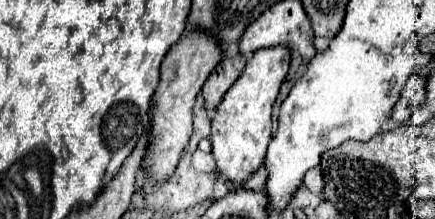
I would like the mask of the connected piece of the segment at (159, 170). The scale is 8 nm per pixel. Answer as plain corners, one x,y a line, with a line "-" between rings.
186,28
180,40
164,56
160,70
160,84
154,92
150,106
152,140
148,146
146,162
142,166
142,170
150,176
150,180
162,182
174,172
192,134
192,108
196,96
202,84
206,82
208,74
214,70
214,66
220,60
222,60
222,48
218,48
218,40
214,40
214,36
206,36
206,32
194,32
194,28

